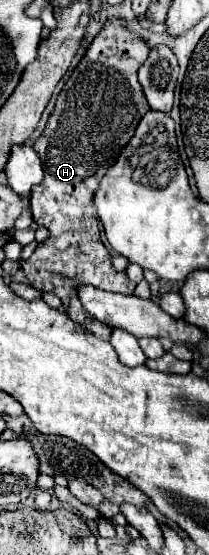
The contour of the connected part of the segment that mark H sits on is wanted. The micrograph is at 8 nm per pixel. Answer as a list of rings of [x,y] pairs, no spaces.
[[[108,18],[66,80],[64,90],[60,90],[46,128],[32,146],[42,160],[44,180],[32,186],[30,208],[34,222],[46,226],[50,236],[46,242],[38,244],[26,262],[22,262],[22,272],[30,286],[40,292],[54,292],[74,322],[104,340],[108,340],[112,328],[100,322],[88,322],[90,316],[80,306],[76,286],[92,284],[102,290],[124,294],[132,294],[136,286],[124,272],[116,272],[110,264],[110,254],[100,240],[92,194],[96,192],[100,178],[132,138],[140,118],[150,110],[136,78],[148,52],[148,40],[130,30],[124,18]]]

